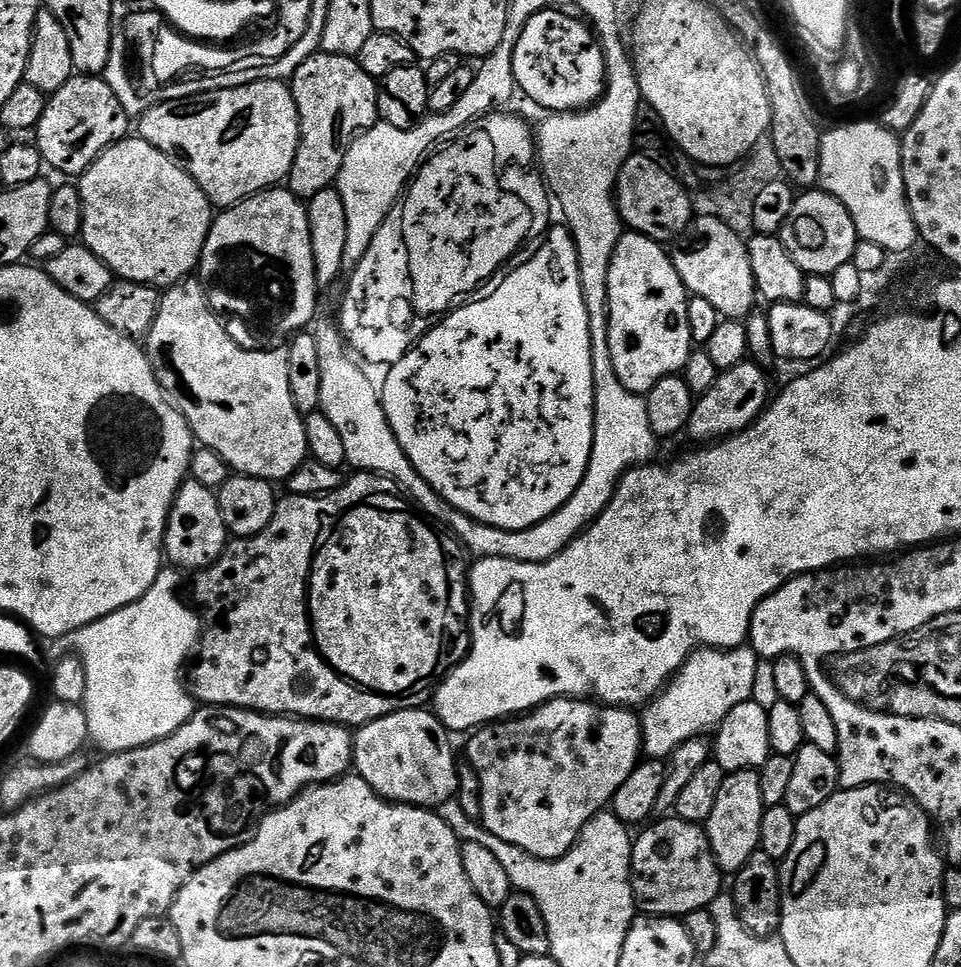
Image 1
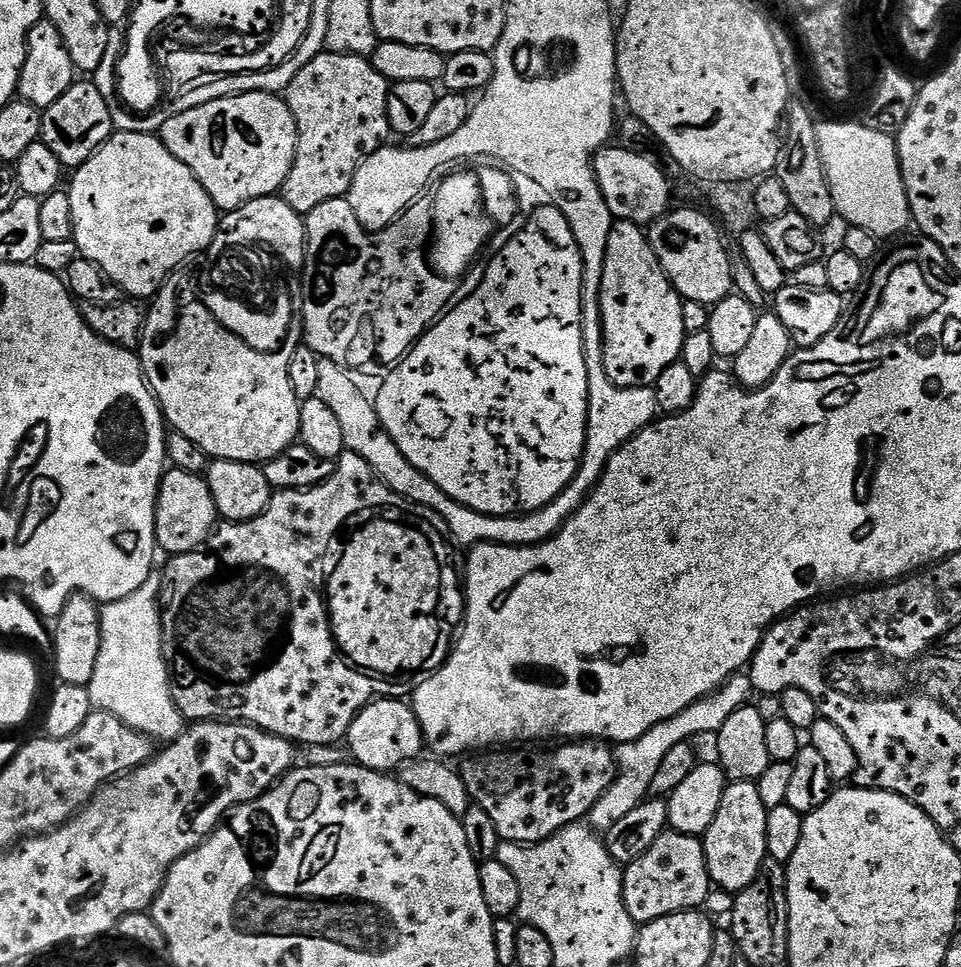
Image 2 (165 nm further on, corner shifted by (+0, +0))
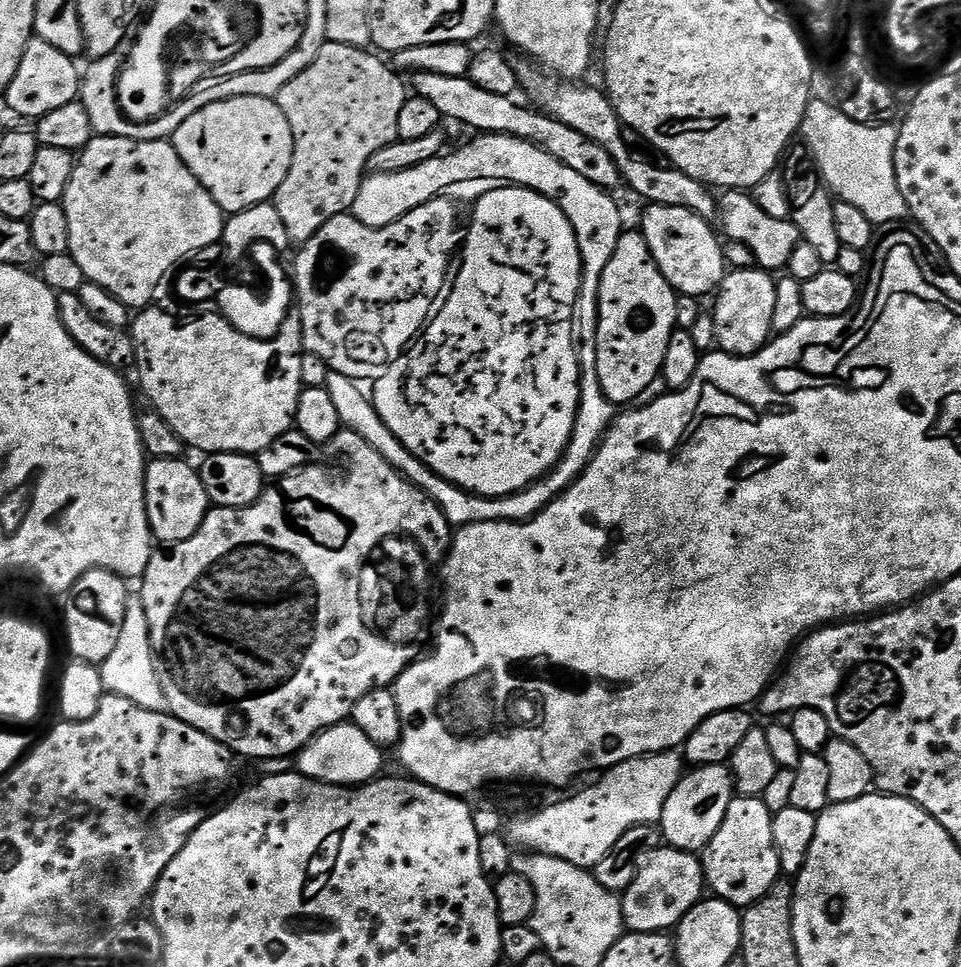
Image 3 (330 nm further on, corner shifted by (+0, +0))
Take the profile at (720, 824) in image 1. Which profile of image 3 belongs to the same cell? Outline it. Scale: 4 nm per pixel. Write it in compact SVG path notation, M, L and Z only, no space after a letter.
M736 796L726 810L726 818L722 818L722 826L718 826L718 834L710 838L702 853L707 887L711 891L713 888L719 899L741 910L758 902L781 879L778 850L774 850L773 815L761 797Z

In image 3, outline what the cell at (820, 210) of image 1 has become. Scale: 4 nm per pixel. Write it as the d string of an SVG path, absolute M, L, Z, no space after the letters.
M728 190L719 197L718 228L728 240L742 242L742 246L746 246L746 250L754 254L757 265L763 271L773 274L787 269L794 246L802 243L798 234L798 226L794 226L790 218L787 220L770 218L770 214L765 214L758 207L758 202L754 202L751 195L744 190Z

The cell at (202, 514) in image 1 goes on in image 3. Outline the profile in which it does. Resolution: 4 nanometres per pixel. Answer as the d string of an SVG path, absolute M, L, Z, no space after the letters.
M184 458L153 459L144 469L144 501L148 525L153 537L164 546L186 542L186 538L194 538L210 507L199 471L193 465L191 468L186 461Z

